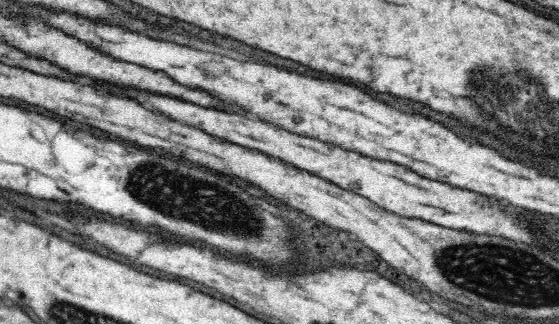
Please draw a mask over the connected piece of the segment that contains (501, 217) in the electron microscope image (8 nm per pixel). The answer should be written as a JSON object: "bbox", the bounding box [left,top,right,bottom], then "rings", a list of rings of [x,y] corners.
{"bbox":[84,79,541,247],"rings":[[[84,79],[84,81],[86,81],[86,85],[104,89],[108,93],[112,93],[112,95],[122,95],[122,97],[128,97],[128,99],[136,99],[142,105],[148,103],[148,105],[152,105],[152,109],[158,109],[162,115],[168,115],[168,117],[184,121],[184,123],[188,123],[192,127],[198,127],[198,129],[206,131],[208,135],[226,139],[226,141],[242,145],[242,147],[258,149],[258,151],[262,151],[262,153],[266,153],[270,157],[281,159],[282,162],[288,162],[301,170],[309,171],[312,175],[327,179],[329,182],[342,187],[342,189],[360,194],[362,197],[373,201],[378,207],[402,217],[423,219],[425,222],[474,233],[474,235],[490,235],[536,247],[541,245],[541,243],[537,243],[537,239],[529,231],[530,224],[518,220],[514,210],[502,209],[503,206],[510,205],[506,203],[500,205],[498,201],[490,201],[491,198],[476,195],[474,191],[462,191],[462,189],[448,187],[446,183],[424,179],[409,167],[390,161],[380,161],[362,155],[357,151],[344,149],[335,143],[298,135],[286,131],[282,127],[274,127],[270,123],[264,123],[264,121],[252,121],[252,119],[248,119],[244,115],[216,111],[216,109],[208,109],[208,107],[198,107],[194,103],[188,103],[188,101],[182,101],[182,99],[172,99],[172,97],[166,97],[166,95],[154,95],[154,93],[138,91],[138,89],[122,89],[122,87],[110,85],[110,83],[96,83],[92,79]]]}

